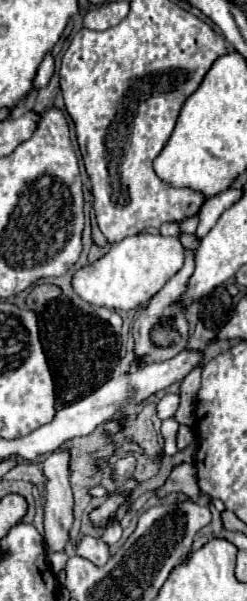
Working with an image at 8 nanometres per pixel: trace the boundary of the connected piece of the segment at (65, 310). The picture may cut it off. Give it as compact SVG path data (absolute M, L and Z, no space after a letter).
M52 283L36 285L26 303L38 315L42 347L56 383L56 407L62 409L72 401L78 401L90 395L94 389L102 387L102 383L110 379L118 363L118 343L110 323L72 305L62 289Z

